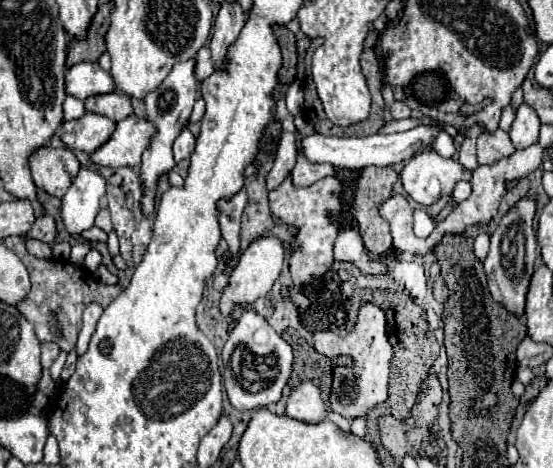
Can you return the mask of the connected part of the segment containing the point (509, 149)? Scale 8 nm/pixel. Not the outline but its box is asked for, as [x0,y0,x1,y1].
[477,128,515,164]

